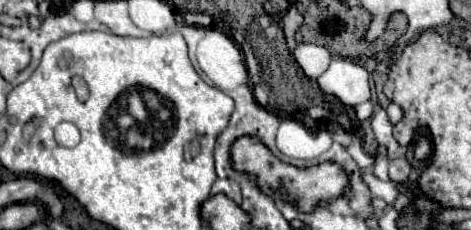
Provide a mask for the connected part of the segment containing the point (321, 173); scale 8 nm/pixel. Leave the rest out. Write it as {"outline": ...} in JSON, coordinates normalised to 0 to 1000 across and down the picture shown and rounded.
{"outline":[[[527,583],[493,617],[488,687],[501,739],[518,739],[518,757],[544,757],[544,791],[552,791],[552,826],[561,826],[561,843],[577,843],[577,852],[590,843],[599,852],[603,878],[620,878],[641,922],[662,922],[675,896],[675,878],[684,870],[705,878],[722,861],[730,826],[739,826],[739,757],[730,757],[730,739],[722,739],[713,704],[684,704],[654,730],[620,722],[586,687],[569,652],[569,635],[561,635],[561,617],[544,617],[544,600],[527,600]]]}

